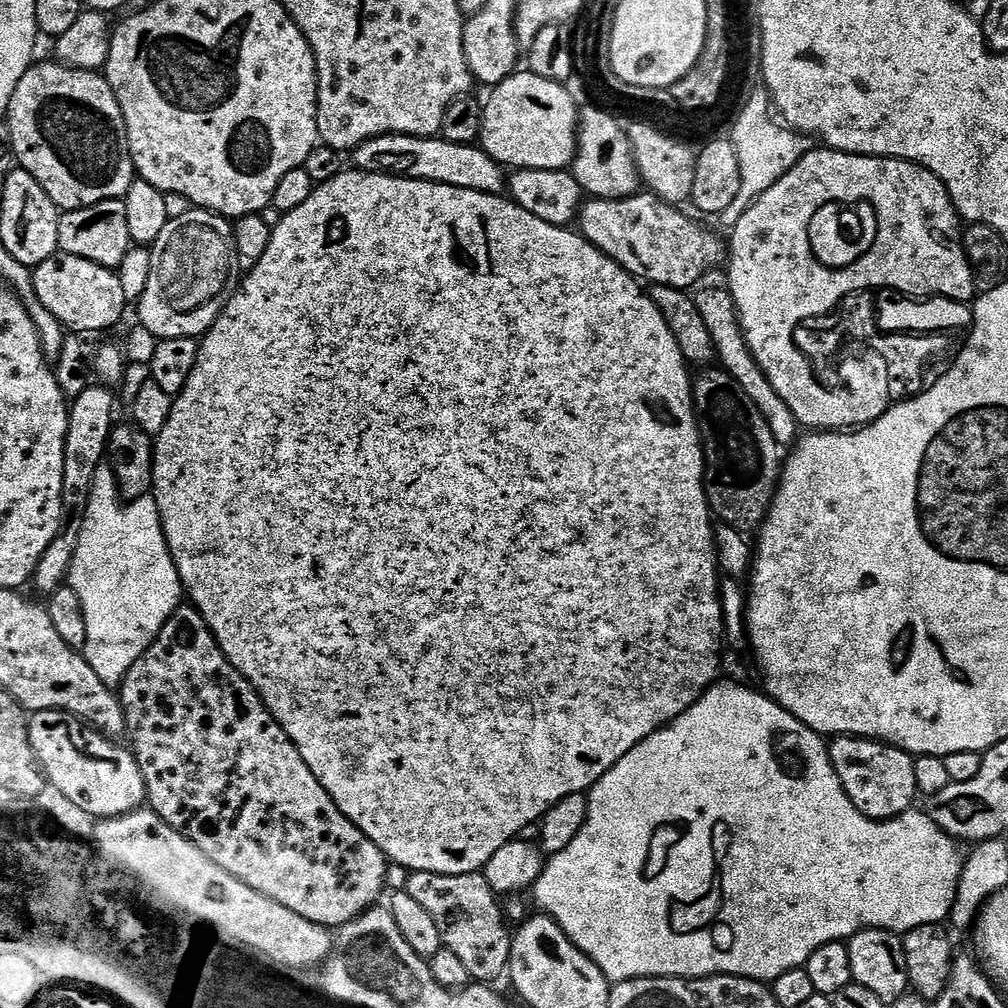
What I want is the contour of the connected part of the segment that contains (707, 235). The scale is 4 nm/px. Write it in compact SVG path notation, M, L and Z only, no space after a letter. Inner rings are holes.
M644 190L635 196L627 196L621 200L585 199L580 205L578 217L578 231L585 236L593 246L602 250L618 266L622 266L631 276L635 276L641 282L647 282L655 286L674 286L685 290L692 287L715 266L723 261L726 256L726 244L719 240L708 228L703 228L696 220L691 220L686 213L680 212L677 205L668 204L665 200L659 200L651 192Z

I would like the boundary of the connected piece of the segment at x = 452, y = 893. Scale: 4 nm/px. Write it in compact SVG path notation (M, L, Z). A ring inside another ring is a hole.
M413 872L407 878L406 890L428 913L434 914L444 947L454 950L454 955L466 965L466 970L470 970L473 981L496 982L492 980L508 972L513 933L510 928L508 932L509 921L505 909L502 904L500 908L496 901L499 900L498 893L490 886L490 882L486 882L483 874L471 872L451 876Z

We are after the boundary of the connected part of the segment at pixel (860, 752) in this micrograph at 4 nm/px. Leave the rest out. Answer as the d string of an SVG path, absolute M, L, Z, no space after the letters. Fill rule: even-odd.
M838 736L828 744L828 753L832 759L834 770L854 806L862 810L862 814L871 820L893 820L895 816L909 811L918 797L916 779L914 778L915 759L910 752L895 748L878 740L868 740L865 736Z

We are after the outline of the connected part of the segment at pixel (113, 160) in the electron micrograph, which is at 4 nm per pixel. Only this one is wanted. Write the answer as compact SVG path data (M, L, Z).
M33 63L22 82L18 82L14 98L10 98L6 123L15 163L30 173L42 190L50 194L56 207L64 212L123 198L136 176L136 167L130 154L122 106L118 106L118 98L108 84L108 77L99 71L87 72L81 68L69 68L67 64L51 63Z

